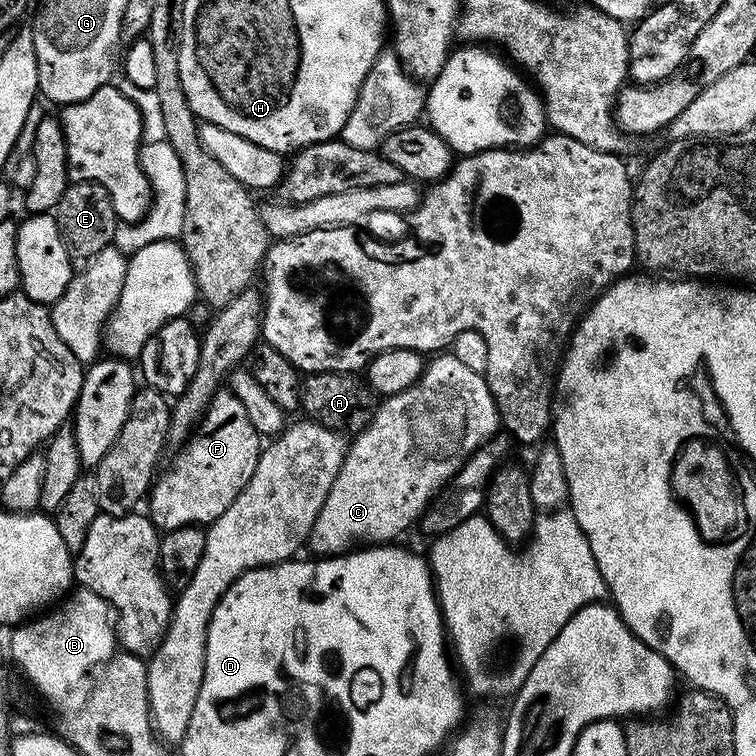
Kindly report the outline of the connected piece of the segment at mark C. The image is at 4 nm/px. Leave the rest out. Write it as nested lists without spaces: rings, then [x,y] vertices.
[[[436,354],[425,363],[424,373],[418,378],[418,382],[414,382],[412,388],[408,388],[405,392],[399,392],[393,396],[387,397],[377,407],[376,412],[372,416],[372,421],[368,423],[367,428],[362,432],[355,433],[356,440],[347,445],[344,453],[344,461],[338,470],[338,474],[334,478],[334,486],[330,486],[330,490],[326,494],[326,502],[320,507],[320,513],[316,515],[316,521],[312,527],[306,541],[307,547],[313,548],[317,557],[334,556],[343,553],[345,550],[351,549],[355,540],[364,540],[360,542],[392,542],[399,532],[404,532],[408,527],[415,525],[420,517],[424,515],[424,509],[433,503],[447,488],[449,480],[455,476],[456,471],[463,466],[472,456],[473,452],[479,450],[481,444],[493,439],[497,435],[498,429],[501,427],[500,415],[496,409],[494,398],[490,394],[490,386],[487,379],[481,373],[469,370],[462,362],[458,362],[458,358],[454,358],[451,354]]]

